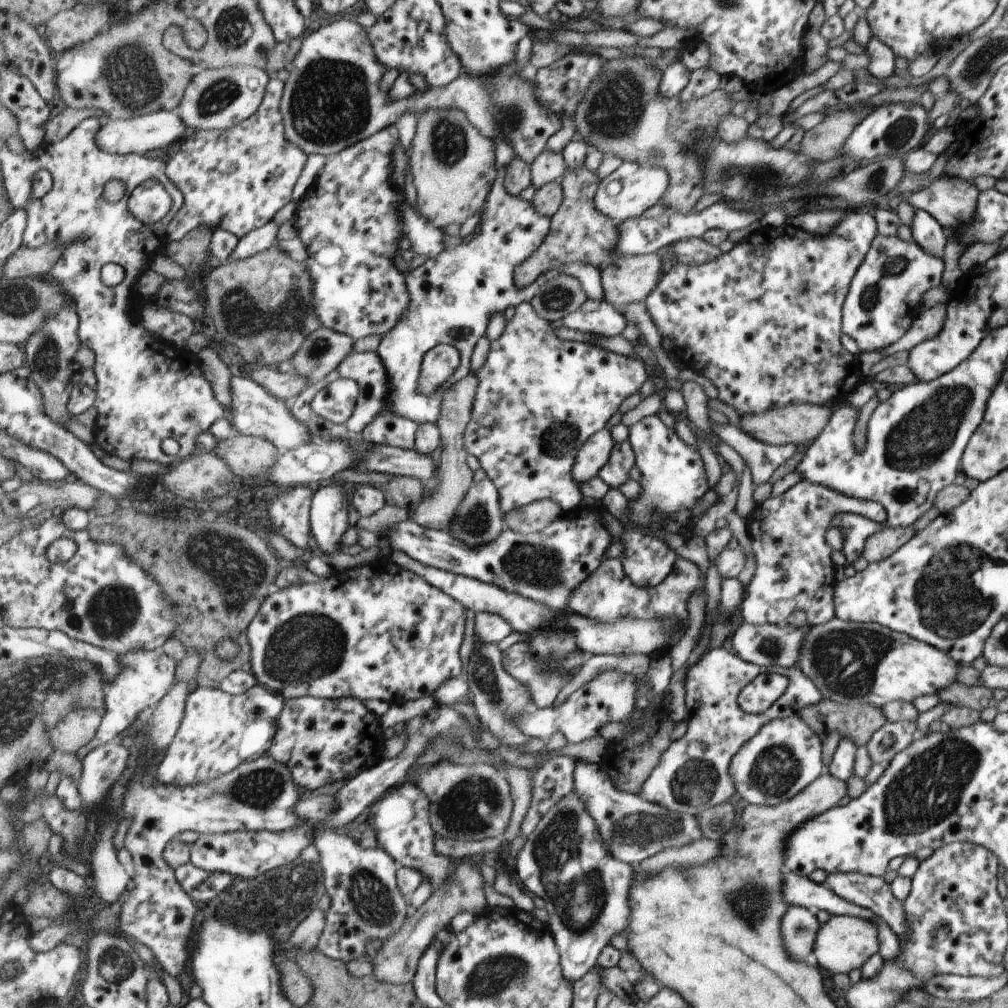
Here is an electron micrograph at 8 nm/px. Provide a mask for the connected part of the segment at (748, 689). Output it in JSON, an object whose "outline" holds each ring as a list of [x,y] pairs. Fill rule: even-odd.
{"outline":[[[779,673],[758,674],[737,694],[737,706],[750,715],[763,713],[785,690],[788,678]]]}

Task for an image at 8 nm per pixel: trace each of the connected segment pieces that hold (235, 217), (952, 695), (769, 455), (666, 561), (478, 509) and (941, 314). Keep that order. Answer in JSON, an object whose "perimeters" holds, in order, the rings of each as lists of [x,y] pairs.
{"perimeters":[[[[271,79],[263,102],[253,116],[227,130],[198,129],[181,141],[179,151],[166,168],[167,176],[184,194],[184,205],[167,229],[169,243],[180,241],[202,224],[208,224],[214,230],[227,229],[239,238],[244,237],[270,223],[273,216],[292,201],[295,185],[306,167],[309,155],[287,140],[286,124],[281,110],[285,88],[286,82],[283,80]]],[[[953,682],[946,689],[936,693],[941,700],[956,707],[967,707],[974,711],[996,706],[992,691],[981,686],[966,686],[963,683]]],[[[729,424],[710,427],[717,438],[733,448],[749,467],[753,486],[767,482],[773,470],[799,449],[792,444],[770,445],[755,440],[751,435]]],[[[622,523],[623,534],[615,539],[623,542],[622,568],[631,584],[641,588],[653,588],[669,574],[675,558],[663,542],[655,537],[631,532]]],[[[487,477],[470,488],[449,533],[470,547],[493,542],[505,527],[497,485]]],[[[946,303],[931,306],[919,313],[919,316],[911,322],[907,332],[896,340],[895,344],[890,344],[889,348],[880,351],[883,356],[893,354],[902,350],[911,350],[916,344],[927,339],[934,339],[944,323],[946,315]]]]}

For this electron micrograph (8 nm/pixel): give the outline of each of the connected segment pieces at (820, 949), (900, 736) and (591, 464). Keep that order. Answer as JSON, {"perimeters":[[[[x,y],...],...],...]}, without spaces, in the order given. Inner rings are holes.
{"perimeters":[[[[833,915],[820,925],[816,932],[811,960],[828,974],[847,974],[855,968],[861,968],[871,956],[879,952],[878,926],[869,919],[851,915]]],[[[886,721],[864,744],[872,764],[885,767],[899,751],[909,746],[917,736],[915,721]]],[[[605,428],[587,440],[575,461],[573,474],[577,482],[597,476],[601,468],[606,466],[615,448],[616,440],[613,440],[613,437]]]]}

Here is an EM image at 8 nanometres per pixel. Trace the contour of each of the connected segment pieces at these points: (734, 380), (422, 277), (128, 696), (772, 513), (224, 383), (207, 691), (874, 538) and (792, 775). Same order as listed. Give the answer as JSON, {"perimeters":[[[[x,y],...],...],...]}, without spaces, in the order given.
{"perimeters":[[[[864,210],[860,213],[849,213],[827,235],[814,235],[785,222],[777,227],[755,226],[754,231],[749,233],[745,239],[735,243],[731,250],[721,253],[717,259],[713,259],[709,263],[702,265],[677,263],[671,270],[664,270],[662,277],[642,302],[660,338],[667,338],[671,342],[671,350],[677,357],[679,366],[706,377],[716,388],[717,400],[729,404],[739,416],[762,413],[773,406],[784,407],[793,403],[823,405],[825,400],[835,398],[835,394],[845,394],[845,390],[849,390],[847,386],[851,386],[851,382],[859,378],[859,366],[855,362],[855,356],[851,356],[839,344],[839,320],[842,320],[841,304],[843,304],[849,283],[857,267],[861,264],[871,240],[877,234],[877,226],[872,213],[864,212]]],[[[507,135],[494,140],[498,179],[481,212],[476,229],[454,248],[445,249],[438,257],[429,259],[406,275],[406,283],[412,298],[410,308],[402,316],[397,327],[382,338],[378,355],[385,363],[390,378],[390,395],[383,414],[399,415],[417,424],[437,423],[442,415],[444,390],[428,397],[419,392],[422,364],[426,354],[439,345],[451,345],[462,356],[461,366],[444,386],[472,376],[471,358],[479,340],[486,336],[491,316],[505,312],[509,306],[517,308],[521,303],[531,303],[543,283],[559,275],[571,275],[581,281],[589,299],[605,300],[602,272],[589,263],[571,263],[561,269],[543,272],[531,286],[517,288],[515,269],[533,254],[550,233],[552,219],[542,215],[532,201],[515,197],[505,188],[505,174],[509,164],[519,158]]],[[[162,650],[133,651],[128,655],[121,656],[121,660],[126,666],[126,670],[105,687],[106,713],[102,718],[98,734],[89,744],[86,744],[77,752],[77,756],[81,760],[85,759],[91,751],[99,748],[102,744],[113,742],[123,730],[127,730],[137,720],[137,716],[147,706],[153,706],[153,704],[157,706],[175,683],[179,660],[170,657]]],[[[797,481],[783,494],[755,505],[745,519],[755,568],[740,602],[743,622],[782,627],[793,611],[804,612],[809,626],[830,622],[834,615],[833,566],[829,560],[831,550],[823,534],[837,512],[857,514],[876,526],[886,519],[884,508],[875,501],[848,497],[809,481]]],[[[207,346],[196,354],[199,358],[203,376],[215,390],[215,398],[225,409],[231,408],[232,396],[230,392],[230,379],[233,377],[227,366],[218,358],[215,349]]],[[[261,684],[240,695],[198,686],[188,696],[182,725],[155,770],[158,781],[194,785],[234,771],[243,761],[265,755],[274,743],[278,718],[284,708],[284,696]]],[[[903,527],[877,530],[865,539],[862,557],[868,563],[886,559],[914,534],[912,528]]],[[[799,714],[764,722],[751,738],[743,741],[728,762],[729,778],[734,784],[735,792],[745,802],[759,806],[772,807],[791,799],[813,783],[818,776],[823,776],[827,772],[827,766],[823,764],[822,757],[824,737],[823,734],[816,733]]]]}

